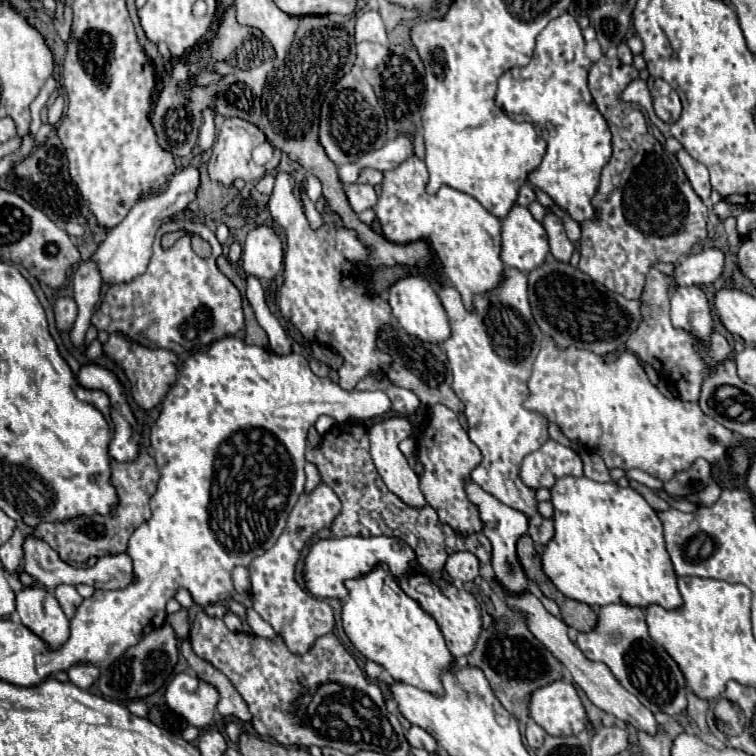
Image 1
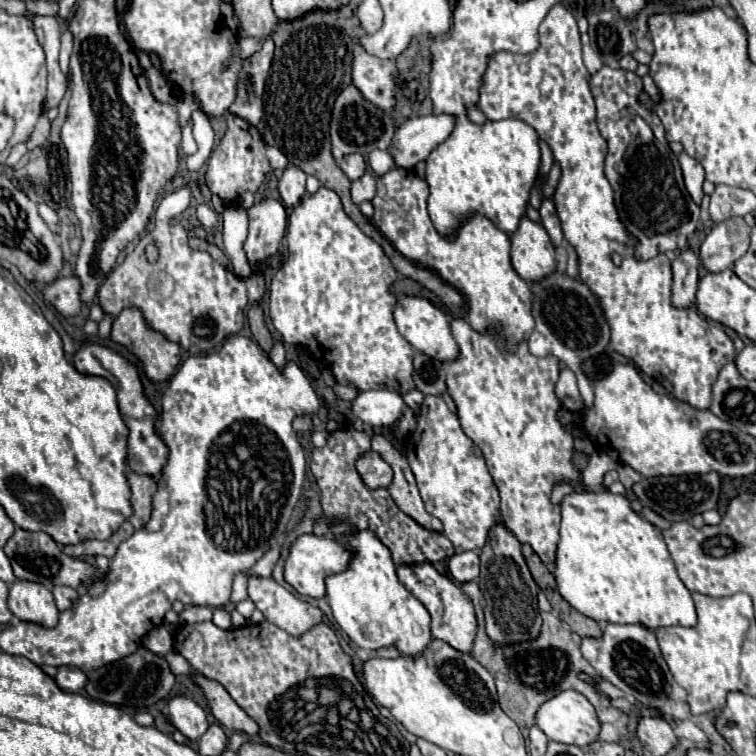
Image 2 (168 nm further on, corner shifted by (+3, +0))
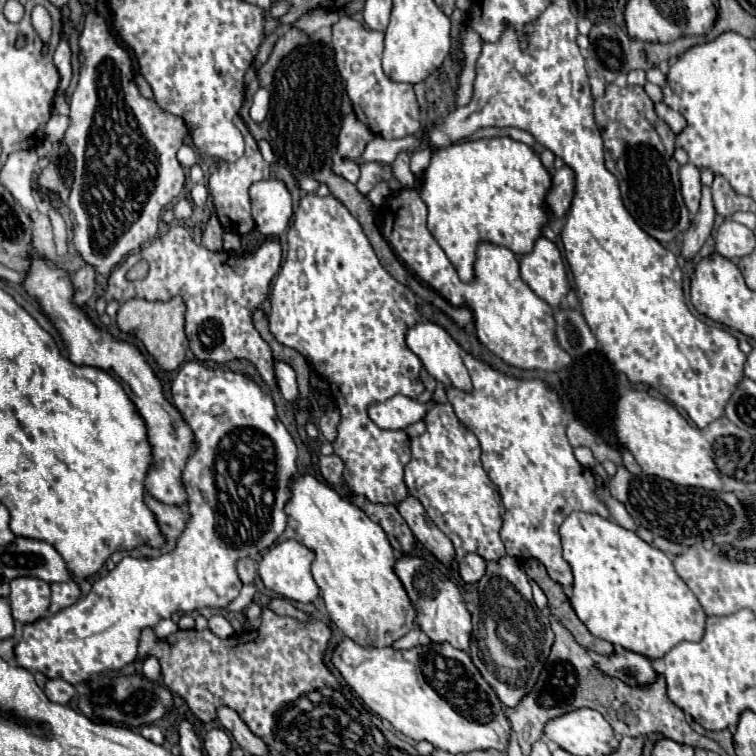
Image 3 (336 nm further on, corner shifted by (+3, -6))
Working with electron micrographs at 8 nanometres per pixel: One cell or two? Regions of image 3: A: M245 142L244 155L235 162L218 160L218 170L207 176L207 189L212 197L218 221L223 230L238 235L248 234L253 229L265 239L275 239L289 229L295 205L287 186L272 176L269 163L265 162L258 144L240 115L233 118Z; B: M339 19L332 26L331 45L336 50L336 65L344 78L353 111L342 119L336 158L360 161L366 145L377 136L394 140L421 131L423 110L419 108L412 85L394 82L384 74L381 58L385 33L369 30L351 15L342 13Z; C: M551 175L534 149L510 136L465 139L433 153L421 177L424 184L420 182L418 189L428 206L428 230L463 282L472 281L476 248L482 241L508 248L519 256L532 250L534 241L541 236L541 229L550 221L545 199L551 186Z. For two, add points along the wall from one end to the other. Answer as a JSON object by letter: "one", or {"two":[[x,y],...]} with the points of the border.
{"A":{"two":[[271,175],[269,178],[256,181],[248,191],[250,215],[255,228]]},"B":{"two":[[353,110],[355,115],[376,136]]},"C":"one"}

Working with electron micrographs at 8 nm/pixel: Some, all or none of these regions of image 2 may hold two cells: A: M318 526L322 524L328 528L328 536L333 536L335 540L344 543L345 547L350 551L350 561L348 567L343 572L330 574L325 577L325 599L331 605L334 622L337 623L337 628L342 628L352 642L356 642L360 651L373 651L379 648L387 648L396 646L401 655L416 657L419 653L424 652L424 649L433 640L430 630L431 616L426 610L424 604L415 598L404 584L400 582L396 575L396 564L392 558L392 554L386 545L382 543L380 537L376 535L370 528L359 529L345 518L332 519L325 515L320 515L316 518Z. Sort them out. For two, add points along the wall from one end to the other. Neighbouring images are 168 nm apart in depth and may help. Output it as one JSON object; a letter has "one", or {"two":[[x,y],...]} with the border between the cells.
{"A":"one"}

